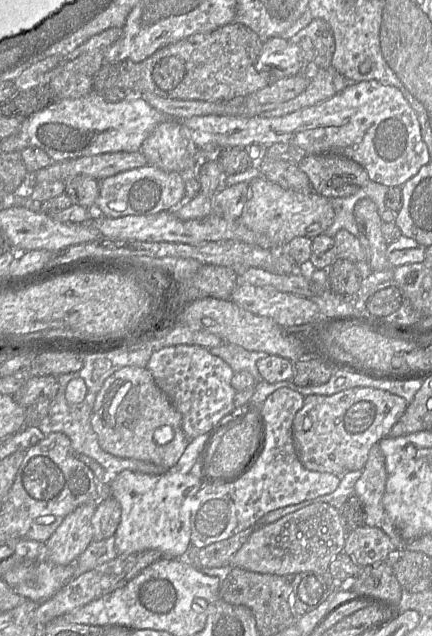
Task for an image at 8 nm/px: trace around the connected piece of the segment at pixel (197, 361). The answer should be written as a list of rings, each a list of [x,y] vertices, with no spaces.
[[[176,345],[154,351],[147,364],[158,387],[182,417],[182,428],[190,440],[208,434],[234,407],[232,368],[221,358],[197,345]]]

